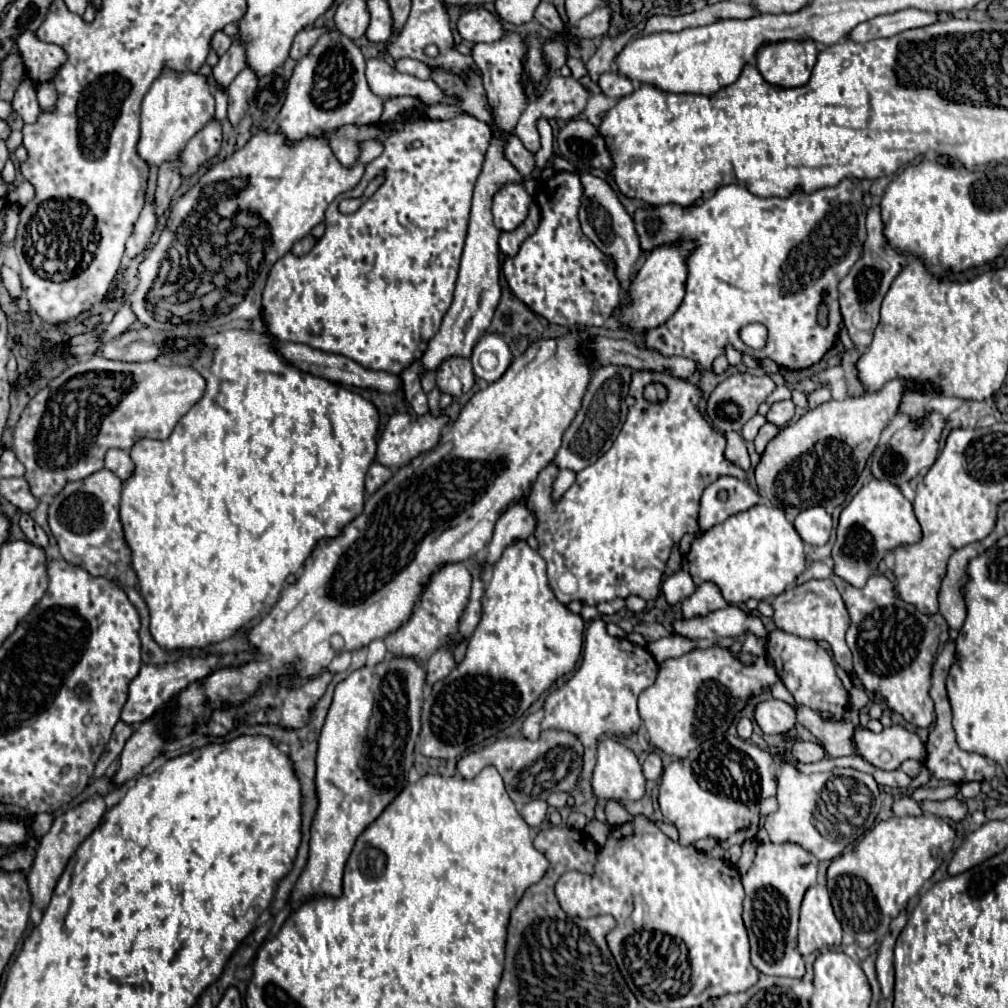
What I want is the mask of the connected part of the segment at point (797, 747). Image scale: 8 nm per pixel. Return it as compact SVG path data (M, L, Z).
M798 740L798 742L794 742L794 746L792 746L792 756L794 756L796 760L800 760L800 762L820 762L820 760L826 756L826 752L824 752L824 748L822 748L820 744L816 744L816 742Z

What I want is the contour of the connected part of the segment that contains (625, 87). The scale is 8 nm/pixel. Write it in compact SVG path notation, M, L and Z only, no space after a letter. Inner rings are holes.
M604 72L598 78L598 86L600 86L602 94L608 96L608 98L624 98L634 90L632 82L624 76L616 74L616 72Z

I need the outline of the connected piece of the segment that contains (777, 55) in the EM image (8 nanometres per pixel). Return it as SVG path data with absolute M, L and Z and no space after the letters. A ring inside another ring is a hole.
M780 40L762 44L756 54L756 66L760 62L760 74L776 86L794 88L810 80L816 64L814 40Z

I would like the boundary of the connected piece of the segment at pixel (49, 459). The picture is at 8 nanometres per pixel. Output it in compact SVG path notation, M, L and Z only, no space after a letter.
M100 354L68 366L60 376L50 380L24 408L14 428L14 452L26 466L26 482L34 498L56 496L66 482L82 480L104 466L104 454L110 448L130 450L142 438L166 440L178 420L202 398L206 380L188 364L128 364L104 360Z

